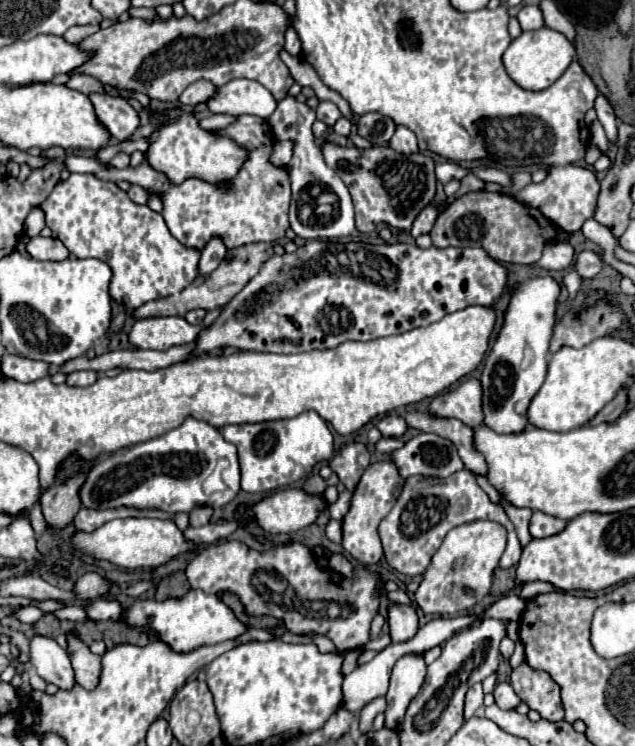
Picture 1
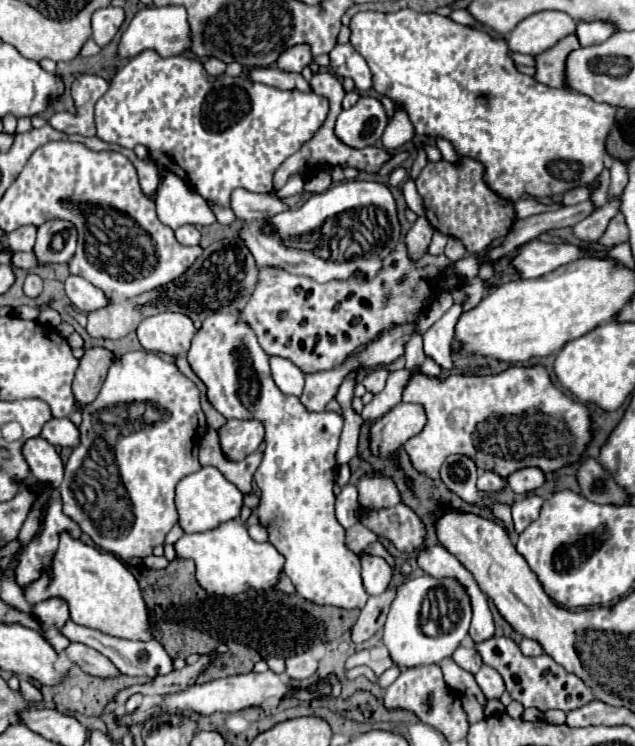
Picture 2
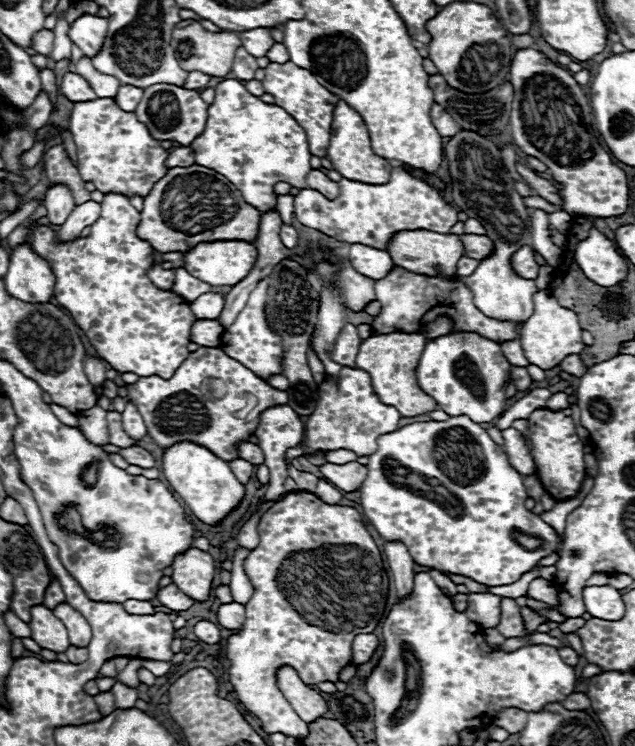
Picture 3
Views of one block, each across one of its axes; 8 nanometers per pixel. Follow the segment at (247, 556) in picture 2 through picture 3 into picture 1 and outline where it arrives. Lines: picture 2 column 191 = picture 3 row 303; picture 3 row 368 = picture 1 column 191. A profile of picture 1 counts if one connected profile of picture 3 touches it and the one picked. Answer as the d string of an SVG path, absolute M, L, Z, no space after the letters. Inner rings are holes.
M116 518L94 532L82 532L76 530L70 538L70 544L74 550L92 556L96 560L108 560L120 568L156 568L160 564L166 564L180 552L192 550L194 544L188 542L182 532L176 528L172 520L158 520L158 518Z

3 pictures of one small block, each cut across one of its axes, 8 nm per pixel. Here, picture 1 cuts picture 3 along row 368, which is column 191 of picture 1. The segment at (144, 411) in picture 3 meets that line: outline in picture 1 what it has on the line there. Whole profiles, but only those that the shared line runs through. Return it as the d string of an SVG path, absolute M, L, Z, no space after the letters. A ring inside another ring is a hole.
M236 116L236 120L222 128L212 130L216 136L226 136L234 140L248 156L238 170L236 176L224 182L206 182L200 178L188 178L182 184L174 184L170 178L164 178L166 174L160 170L154 170L148 160L144 160L138 166L128 168L108 168L102 162L96 162L94 158L82 158L82 156L66 156L64 158L64 170L76 172L76 174L92 174L106 182L120 182L126 180L130 184L142 186L146 192L156 194L162 200L162 216L166 220L166 226L170 234L184 244L186 248L202 250L214 236L222 238L226 250L240 248L244 244L252 242L280 242L286 236L288 224L288 208L290 208L290 176L288 168L274 166L270 162L272 146L276 142L270 124L266 118L258 116Z

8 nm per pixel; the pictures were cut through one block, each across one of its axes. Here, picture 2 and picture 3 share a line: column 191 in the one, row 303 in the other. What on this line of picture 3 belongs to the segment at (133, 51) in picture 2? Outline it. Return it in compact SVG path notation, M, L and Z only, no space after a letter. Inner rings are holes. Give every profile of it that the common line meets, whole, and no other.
M28 244L10 252L10 266L4 284L12 298L30 304L46 304L54 296L54 274L46 260L34 254Z

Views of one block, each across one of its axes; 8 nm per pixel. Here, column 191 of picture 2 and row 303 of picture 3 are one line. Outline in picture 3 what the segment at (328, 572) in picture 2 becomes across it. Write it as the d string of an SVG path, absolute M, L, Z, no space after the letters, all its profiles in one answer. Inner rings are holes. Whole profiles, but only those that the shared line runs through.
M344 262L340 270L340 286L346 294L350 310L362 310L366 302L374 300L374 280L358 274L350 262Z

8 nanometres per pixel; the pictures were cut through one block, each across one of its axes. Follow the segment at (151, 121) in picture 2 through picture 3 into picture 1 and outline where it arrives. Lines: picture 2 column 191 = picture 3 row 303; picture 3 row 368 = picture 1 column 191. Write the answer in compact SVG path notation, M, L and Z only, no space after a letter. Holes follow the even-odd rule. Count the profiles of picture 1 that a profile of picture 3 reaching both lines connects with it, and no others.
M182 110L156 112L152 114L152 122L160 118L170 118L172 122L150 136L150 148L146 152L146 160L160 172L164 172L172 182L184 182L184 178L204 178L206 182L220 182L232 178L246 158L246 152L240 150L230 138L218 138L212 132L198 128L198 120L194 114Z

